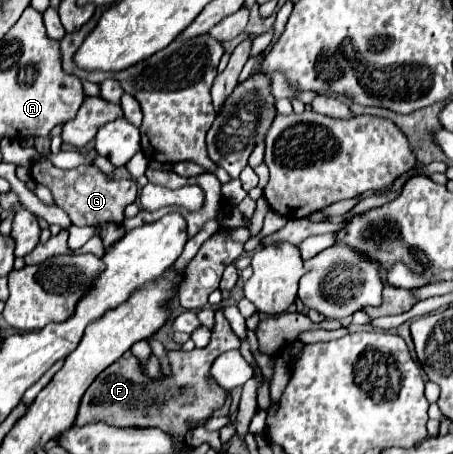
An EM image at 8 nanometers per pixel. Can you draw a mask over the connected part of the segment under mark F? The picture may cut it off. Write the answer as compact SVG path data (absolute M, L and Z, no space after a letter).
M216 311L212 337L204 349L192 349L190 353L166 353L172 369L170 375L162 373L160 379L152 379L144 367L140 367L136 357L122 357L120 361L112 363L84 393L76 425L82 427L88 423L108 423L118 427L158 427L168 433L188 433L190 423L212 417L212 413L224 405L228 391L210 377L210 367L216 361L216 355L222 355L230 349L240 349L240 345L242 339L232 331L228 319L222 315L222 311Z

